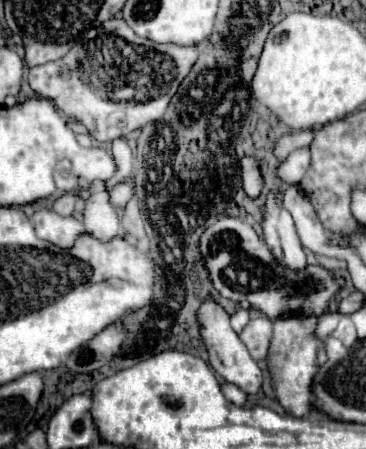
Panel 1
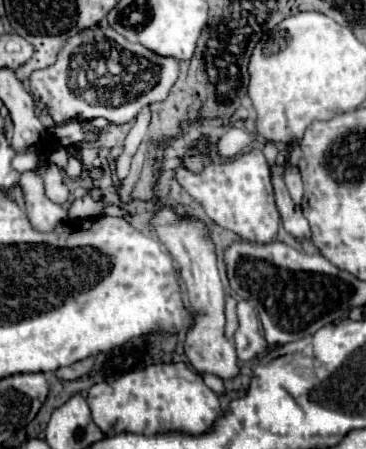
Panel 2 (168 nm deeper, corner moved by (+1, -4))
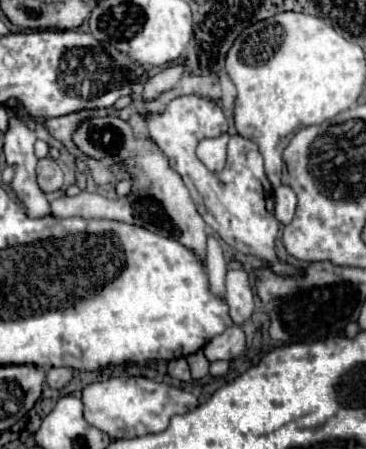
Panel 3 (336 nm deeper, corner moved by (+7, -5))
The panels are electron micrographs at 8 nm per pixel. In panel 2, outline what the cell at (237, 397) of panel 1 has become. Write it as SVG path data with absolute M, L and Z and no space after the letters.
M203 376L203 382L215 392L215 394L227 394L227 388L225 388L225 384L223 384L223 380L221 378L217 378L217 376Z

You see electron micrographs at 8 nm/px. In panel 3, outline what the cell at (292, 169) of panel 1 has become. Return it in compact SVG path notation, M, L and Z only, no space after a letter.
M279 185L275 189L275 219L279 223L287 225L293 219L295 205L297 205L297 197L295 197L293 189L287 185Z

